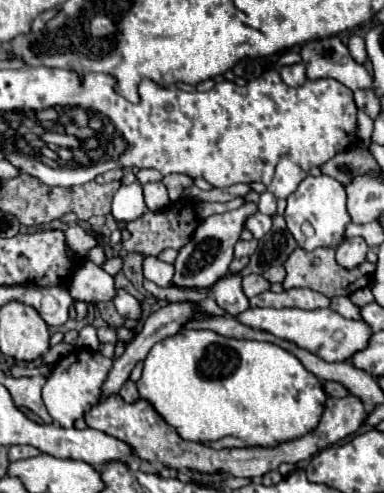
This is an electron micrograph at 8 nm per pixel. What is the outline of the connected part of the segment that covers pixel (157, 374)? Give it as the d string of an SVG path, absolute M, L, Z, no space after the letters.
M183 329L155 343L143 363L143 375L137 381L141 399L147 399L183 439L199 441L213 449L277 445L277 441L303 437L317 427L325 407L327 395L321 381L293 353L275 343L223 337L207 329Z

